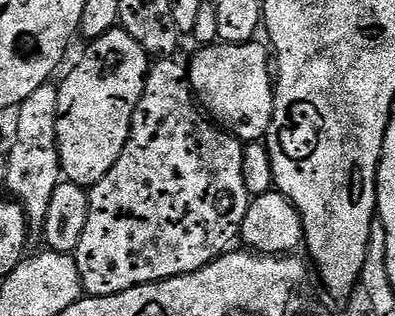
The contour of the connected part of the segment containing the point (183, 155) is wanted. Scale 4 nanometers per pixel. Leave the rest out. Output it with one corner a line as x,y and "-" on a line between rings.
163,57
150,64
147,72
147,84
141,93
141,101
133,113
131,132
127,138
125,149
121,157
117,157
117,165
97,181
95,187
89,191
89,221
85,221
85,233
81,233
81,245
73,253
75,264
81,273
83,289
87,295
99,295
102,291
113,293
125,293
125,289
133,289
137,285
156,283
162,279
172,279
178,275
188,275
205,265
209,265
220,255
226,255
232,250
234,239
240,238
245,221
245,213
249,209
252,195
245,189
245,169
243,168
244,144
235,135
226,129
220,129
205,114
203,107
192,91
188,79
188,64
178,63
178,58

